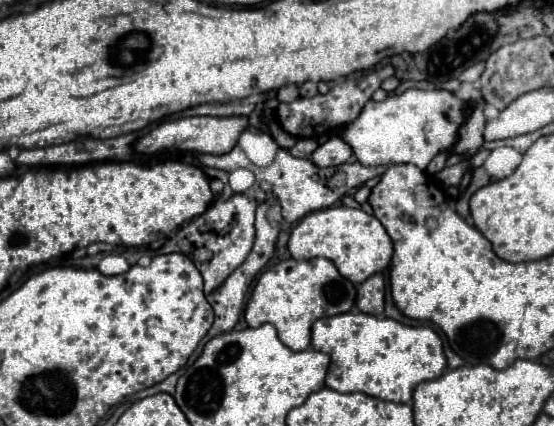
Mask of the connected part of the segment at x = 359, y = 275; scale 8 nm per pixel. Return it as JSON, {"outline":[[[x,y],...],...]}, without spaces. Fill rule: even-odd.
{"outline":[[[333,206],[307,214],[289,238],[289,252],[295,260],[311,260],[317,256],[329,258],[341,276],[353,284],[365,282],[369,276],[385,270],[393,256],[393,242],[383,224],[361,208]]]}

